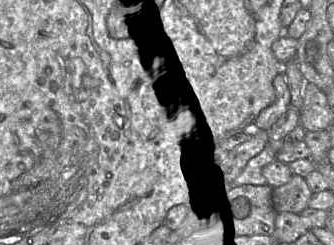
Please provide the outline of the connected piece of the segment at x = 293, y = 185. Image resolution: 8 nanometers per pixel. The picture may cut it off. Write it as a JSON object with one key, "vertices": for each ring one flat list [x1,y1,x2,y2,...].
{"vertices":[[292,175,284,185,275,187,271,191,272,205,277,213,290,212,300,214,308,208,308,201,312,193,305,178]]}

